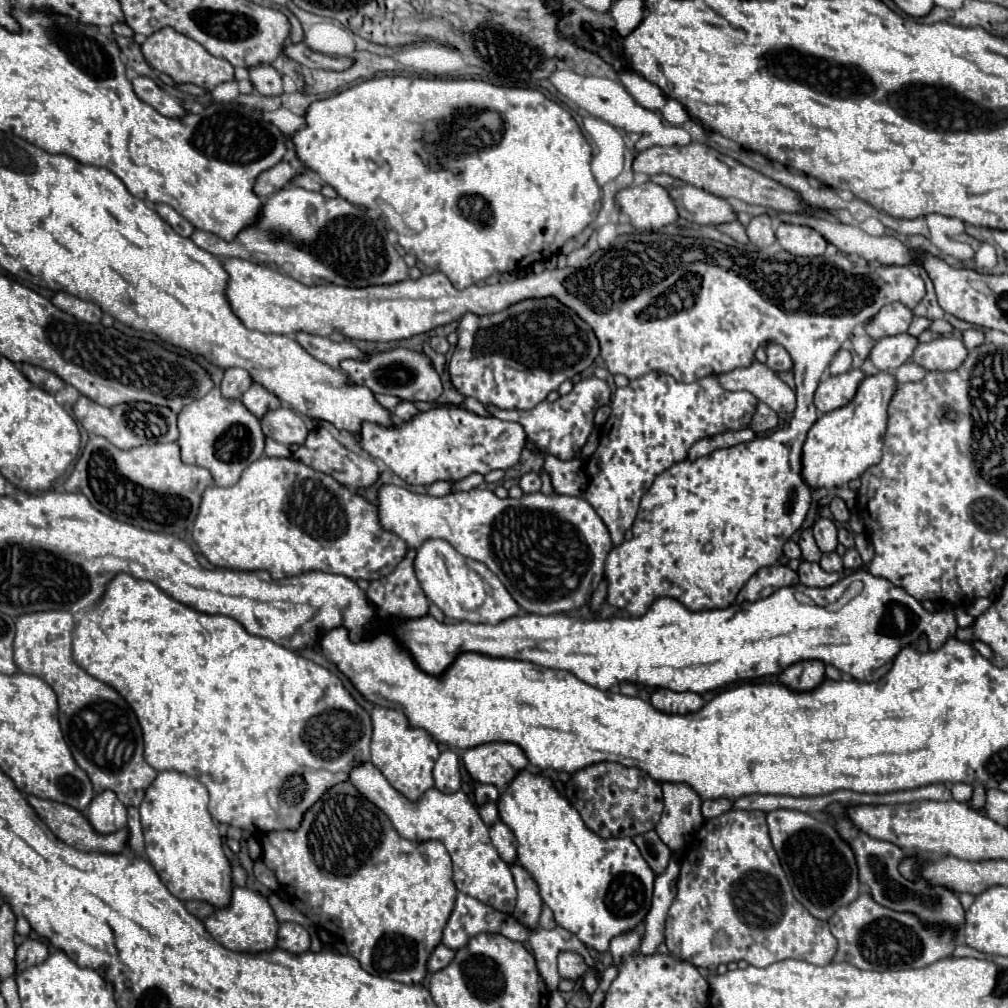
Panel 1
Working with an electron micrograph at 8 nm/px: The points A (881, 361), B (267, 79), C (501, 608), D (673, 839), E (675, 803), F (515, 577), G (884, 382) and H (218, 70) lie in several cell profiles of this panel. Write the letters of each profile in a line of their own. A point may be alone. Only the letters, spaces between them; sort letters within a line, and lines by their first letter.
A
B
C
D E
F
G
H

